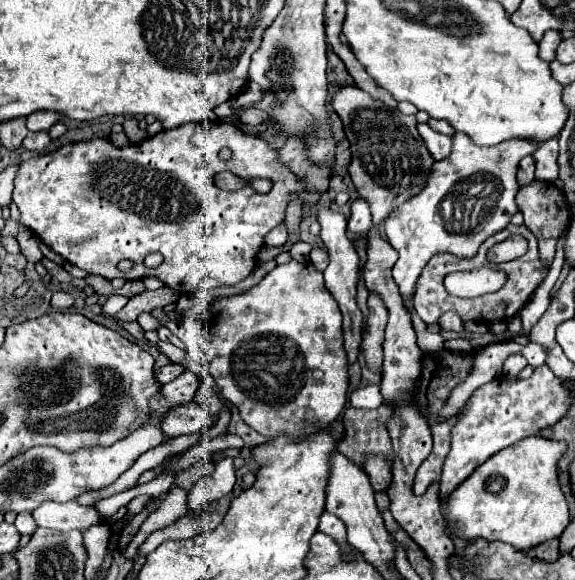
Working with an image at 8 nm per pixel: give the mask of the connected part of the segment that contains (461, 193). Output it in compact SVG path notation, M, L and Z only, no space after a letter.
M456 132L452 140L450 156L434 162L426 186L414 198L394 208L384 220L386 238L400 256L392 276L402 298L416 292L416 280L436 252L474 258L482 242L504 230L518 212L518 162L536 150L534 144L526 144L526 140L508 140L494 148L478 148L468 136L462 136L462 132Z

